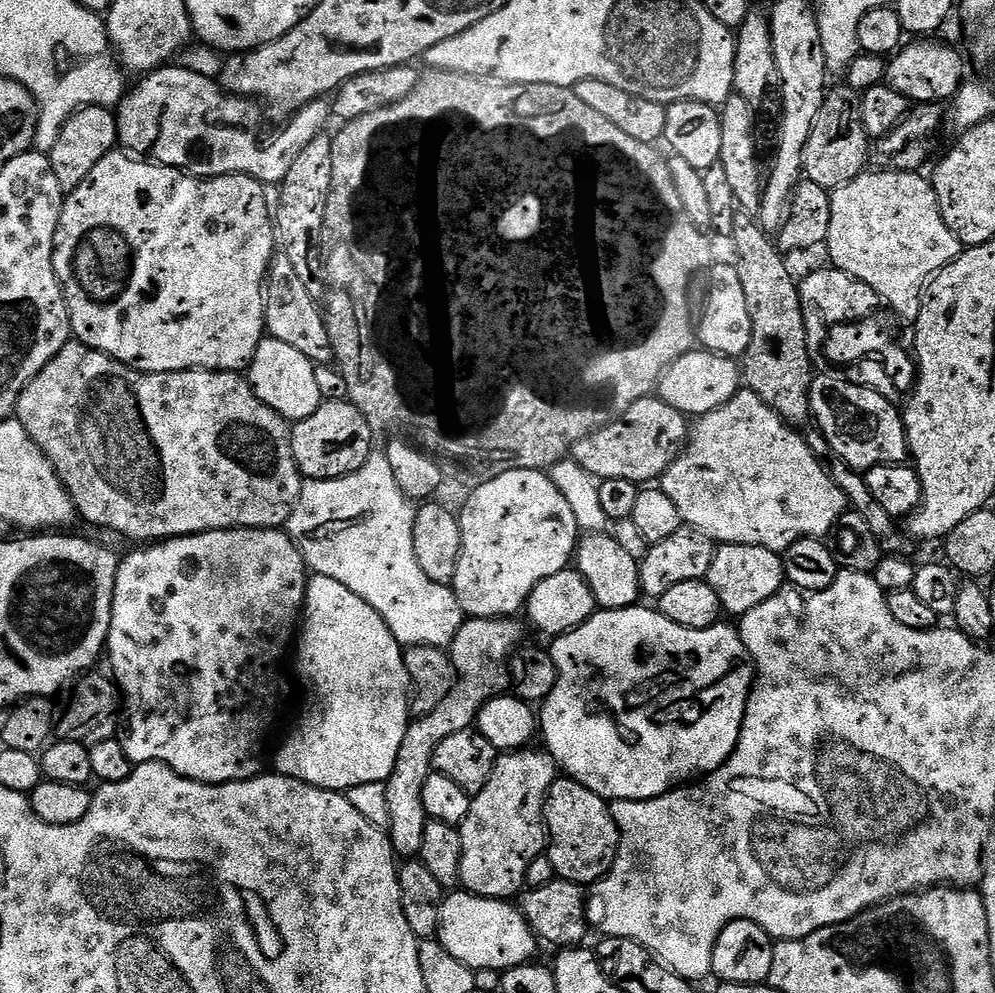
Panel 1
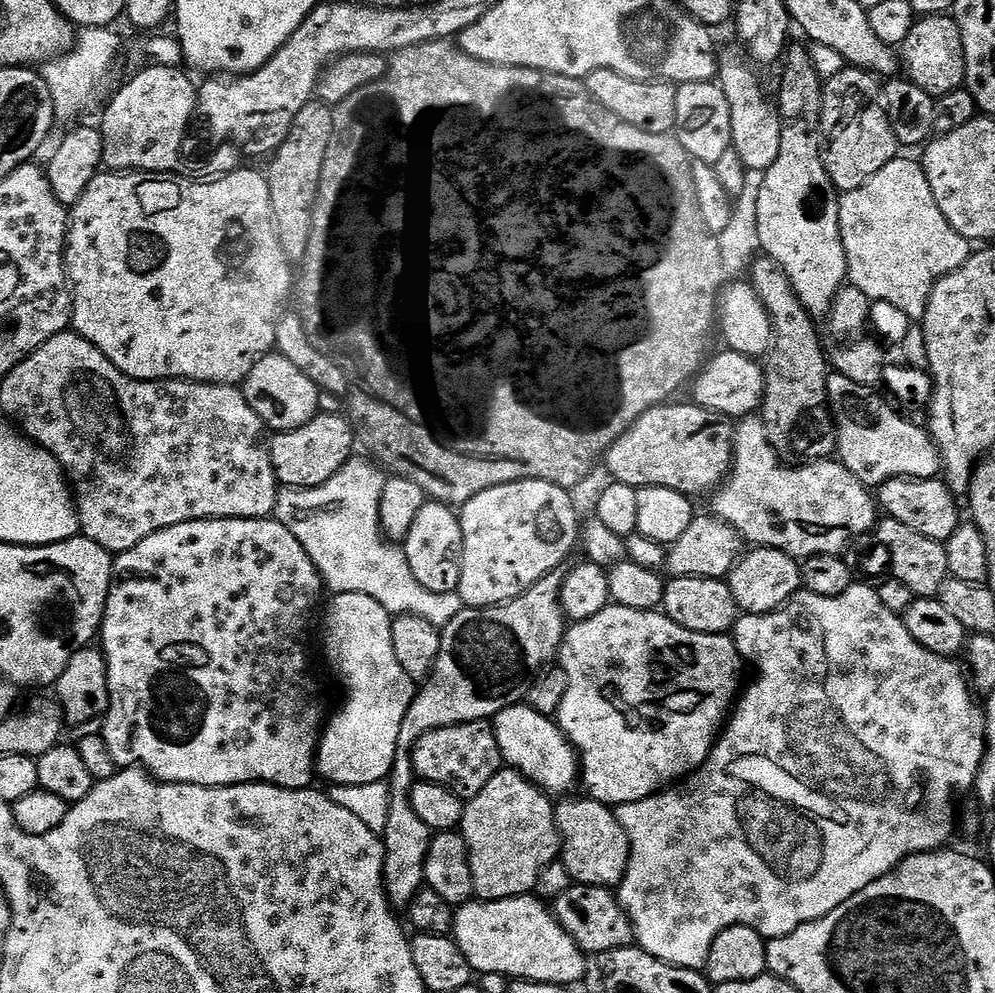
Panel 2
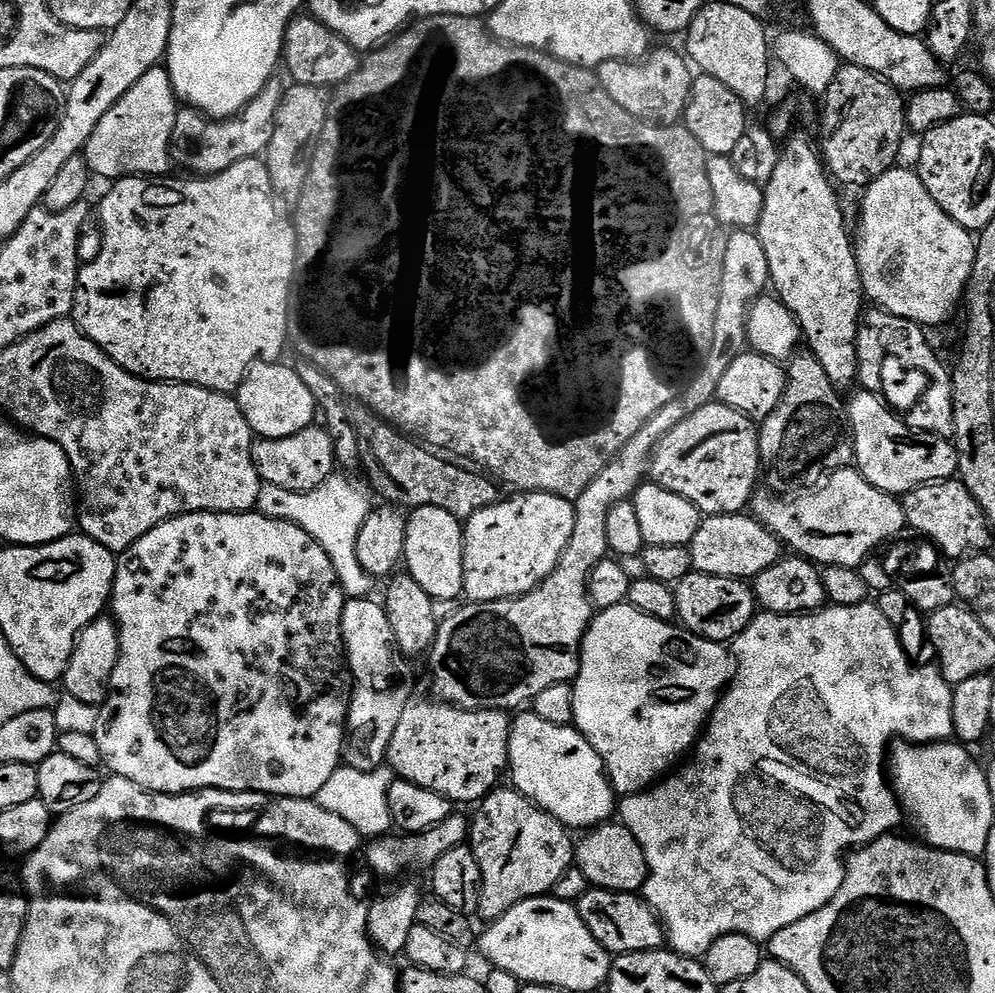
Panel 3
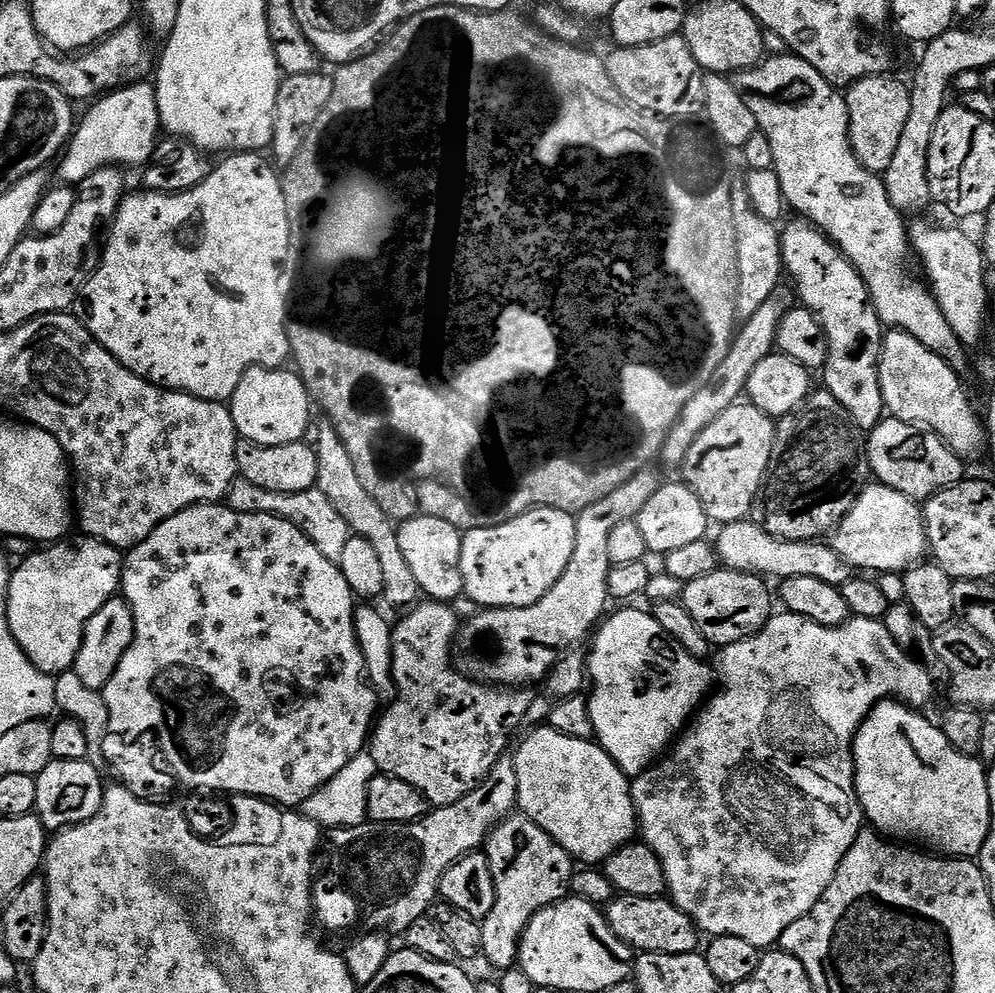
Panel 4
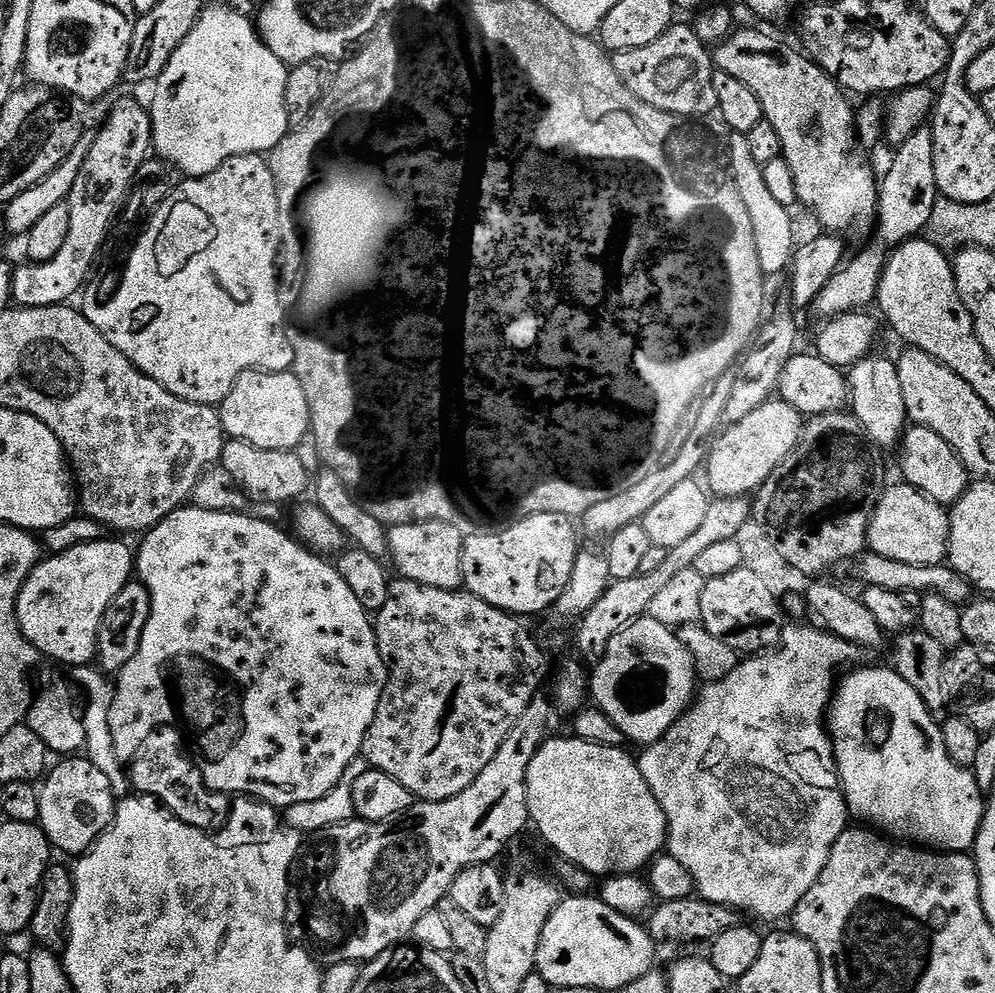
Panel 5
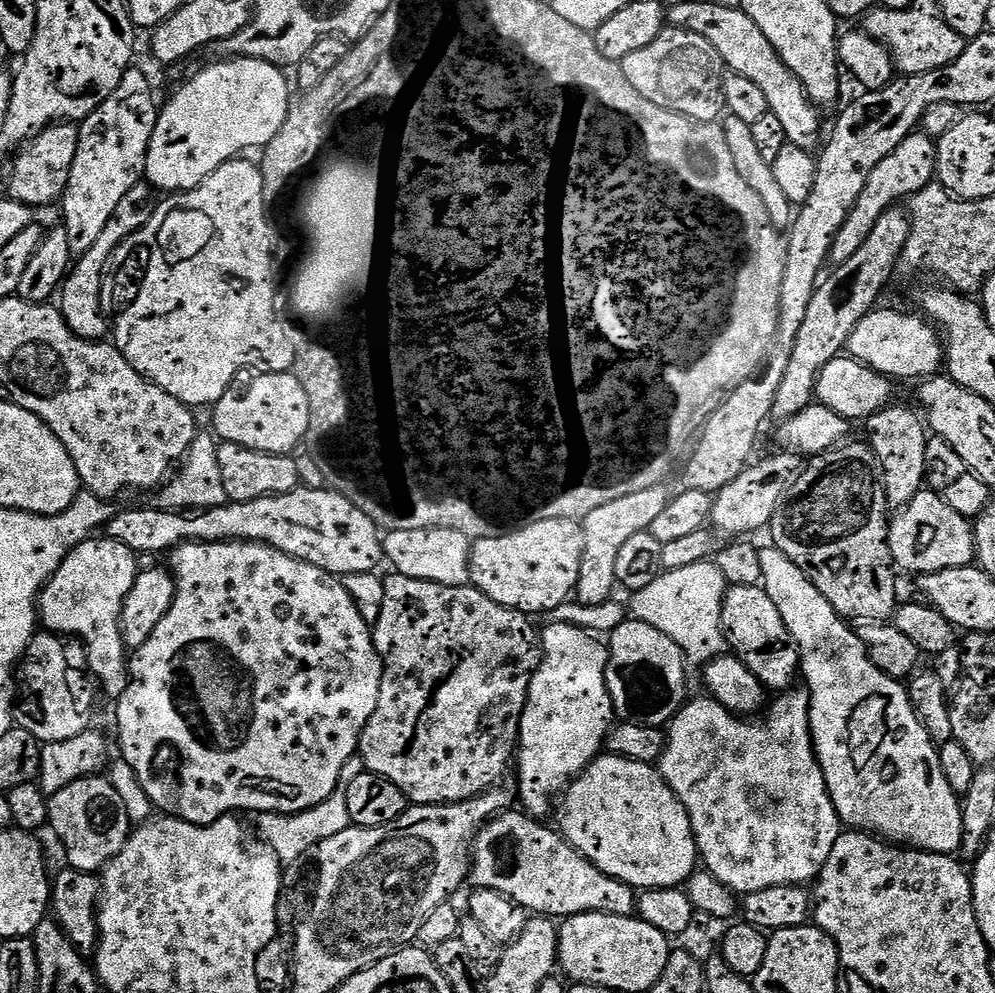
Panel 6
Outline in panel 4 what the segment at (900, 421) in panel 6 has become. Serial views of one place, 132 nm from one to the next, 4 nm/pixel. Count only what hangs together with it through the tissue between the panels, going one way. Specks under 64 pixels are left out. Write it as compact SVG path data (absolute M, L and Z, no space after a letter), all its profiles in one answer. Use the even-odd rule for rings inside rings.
M789 219L780 233L784 271L789 277L792 275L791 283L799 303L812 311L824 327L828 361L822 369L823 387L834 394L842 406L846 406L848 416L860 429L877 428L886 416L882 386L879 384L885 325L880 323L874 310L866 282L862 282L862 274L858 274L840 247L808 220L792 219L796 220Z

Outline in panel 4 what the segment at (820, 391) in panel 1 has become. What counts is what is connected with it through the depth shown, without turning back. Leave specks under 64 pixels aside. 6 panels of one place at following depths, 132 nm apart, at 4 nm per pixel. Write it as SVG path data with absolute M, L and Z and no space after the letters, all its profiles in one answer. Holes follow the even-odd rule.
M885 418L877 428L867 433L866 439L872 476L879 483L906 494L911 500L929 500L944 488L953 488L965 479L965 461L956 455L955 450L939 434L917 423L907 424L898 419Z

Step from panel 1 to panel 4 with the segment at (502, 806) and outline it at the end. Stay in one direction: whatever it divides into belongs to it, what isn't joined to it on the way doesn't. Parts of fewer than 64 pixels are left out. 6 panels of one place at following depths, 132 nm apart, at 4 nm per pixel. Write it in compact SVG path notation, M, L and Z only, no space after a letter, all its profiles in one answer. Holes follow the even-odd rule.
M523 814L510 815L501 824L496 825L496 829L488 835L486 855L490 862L490 874L494 874L496 897L494 898L494 908L490 910L490 914L486 914L484 920L480 921L482 956L483 959L488 959L496 967L496 970L503 970L513 967L519 961L520 939L533 914L546 906L558 903L569 895L574 861L569 852L562 850L562 846L558 846L558 842L554 842L554 838L550 838L550 834L546 834L546 830L542 830L542 826L538 826L538 822L534 822Z

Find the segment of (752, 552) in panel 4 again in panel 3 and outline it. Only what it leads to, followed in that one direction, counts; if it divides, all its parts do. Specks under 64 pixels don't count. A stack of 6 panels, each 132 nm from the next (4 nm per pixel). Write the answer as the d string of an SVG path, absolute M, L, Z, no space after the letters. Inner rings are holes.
M751 514L704 516L687 550L695 571L745 582L751 581L782 558L779 538Z

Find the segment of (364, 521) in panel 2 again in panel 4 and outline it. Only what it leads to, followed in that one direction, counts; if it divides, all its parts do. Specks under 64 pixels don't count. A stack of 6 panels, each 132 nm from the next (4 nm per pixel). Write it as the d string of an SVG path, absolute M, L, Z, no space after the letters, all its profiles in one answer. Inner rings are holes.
M237 478L227 494L226 504L236 512L270 514L289 520L291 524L298 526L308 535L310 542L314 542L318 550L326 554L326 558L337 562L342 558L342 550L346 547L350 535L348 523L346 518L342 518L342 514L338 514L334 502L326 494L322 494L317 487L298 494L282 494L274 490L264 490L262 486L254 486L254 482L246 482L242 478Z

